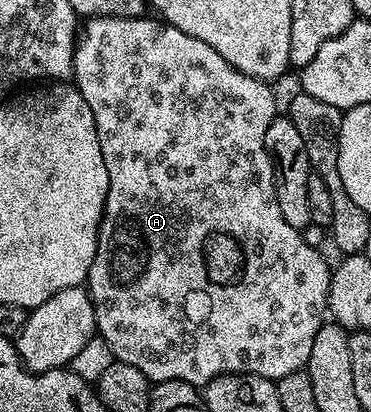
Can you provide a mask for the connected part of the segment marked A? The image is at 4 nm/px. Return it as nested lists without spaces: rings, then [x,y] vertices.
[[[150,16],[88,17],[82,22],[75,38],[75,58],[71,68],[73,84],[85,99],[85,103],[89,103],[89,111],[93,111],[93,123],[97,123],[97,139],[101,139],[101,156],[105,158],[105,171],[109,171],[109,191],[105,199],[103,218],[99,224],[99,238],[93,255],[93,263],[89,267],[85,282],[87,294],[91,297],[91,302],[95,308],[96,334],[109,347],[114,360],[137,367],[137,371],[141,371],[147,376],[148,381],[152,383],[157,381],[184,381],[190,385],[202,387],[208,385],[213,378],[220,377],[226,373],[248,373],[254,377],[264,377],[273,382],[280,381],[285,375],[293,375],[307,368],[307,360],[312,350],[313,339],[316,338],[318,329],[325,324],[325,314],[328,312],[327,296],[329,295],[333,269],[323,258],[318,248],[305,243],[300,230],[289,227],[289,223],[285,223],[285,219],[281,215],[281,207],[277,207],[275,172],[271,166],[271,157],[265,147],[265,131],[269,127],[271,120],[277,116],[275,93],[271,90],[274,88],[266,81],[258,81],[255,77],[250,77],[241,71],[237,71],[225,59],[221,59],[221,55],[217,55],[217,51],[213,51],[213,47],[209,47],[209,43],[201,43],[201,39],[193,39],[193,35],[185,35],[185,31],[167,24],[162,19],[156,19],[154,16],[151,16],[151,18]]]

